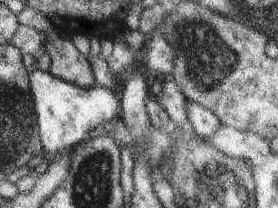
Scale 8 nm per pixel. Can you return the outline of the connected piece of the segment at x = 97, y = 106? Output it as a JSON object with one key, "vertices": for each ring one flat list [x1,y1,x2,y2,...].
{"vertices":[[27,69,27,83,30,83,34,113,36,117,37,133,42,150,47,153,55,153,71,150,81,143,97,125,111,121,113,117,119,117,118,93,109,91,107,87,93,85,82,88,78,85,57,79,49,72]]}

